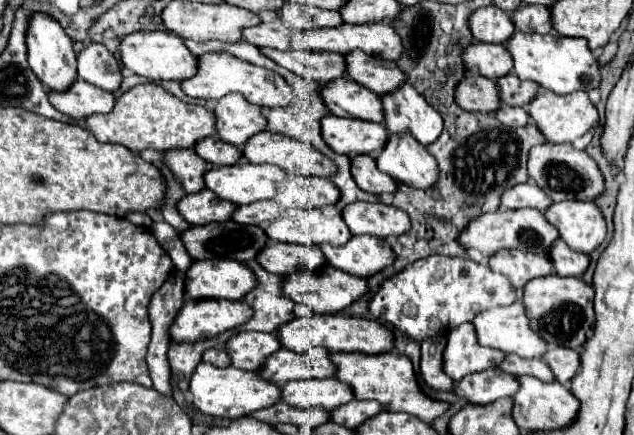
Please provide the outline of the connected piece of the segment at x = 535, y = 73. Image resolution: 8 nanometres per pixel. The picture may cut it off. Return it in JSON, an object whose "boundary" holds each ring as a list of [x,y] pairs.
{"boundary":[[[515,32],[507,42],[507,50],[511,52],[515,60],[513,72],[521,80],[533,80],[539,86],[565,96],[575,90],[589,92],[593,88],[599,88],[601,84],[601,72],[599,72],[599,62],[595,60],[593,52],[587,48],[585,38],[567,38],[559,36],[555,32],[549,34],[525,34],[525,32]]]}

